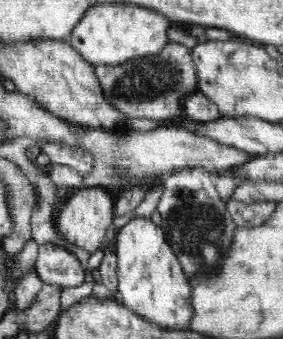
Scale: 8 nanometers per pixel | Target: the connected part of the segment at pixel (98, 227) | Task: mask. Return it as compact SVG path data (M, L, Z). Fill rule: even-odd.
M85 187L69 194L55 217L56 230L69 244L94 252L103 244L109 226L113 224L113 198L101 187Z

